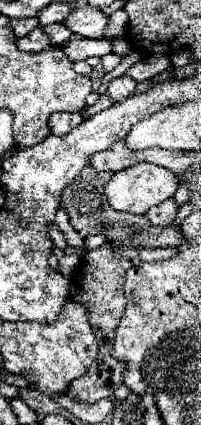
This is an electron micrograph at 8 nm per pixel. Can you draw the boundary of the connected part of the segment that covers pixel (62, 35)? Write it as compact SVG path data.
M52 23L52 25L46 25L44 27L44 31L50 35L50 39L52 39L52 43L54 45L64 45L64 43L68 43L70 39L72 39L72 31L64 25L64 23Z

